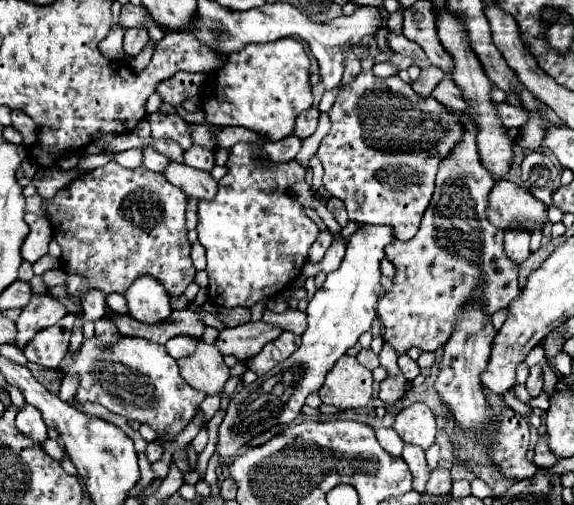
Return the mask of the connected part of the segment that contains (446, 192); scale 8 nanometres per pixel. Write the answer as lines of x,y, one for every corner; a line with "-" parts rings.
460,115
466,127
466,135
462,143
452,151
452,155
442,161
436,177
436,191
432,197
430,207
422,217
420,231
414,239
406,243
390,243
386,245
384,253
386,259
394,265
396,277
394,287
386,291
376,307
376,313
384,325
384,341
396,349
398,355
406,353
410,347
418,347
422,351
438,351
450,339
456,327
456,313
464,305
482,307
488,315
504,309
512,299
520,295
518,289
518,267
510,263
502,251
504,231
494,227
486,217
488,207
488,193
494,187
492,175
482,167
476,149
476,127
470,123
466,115

